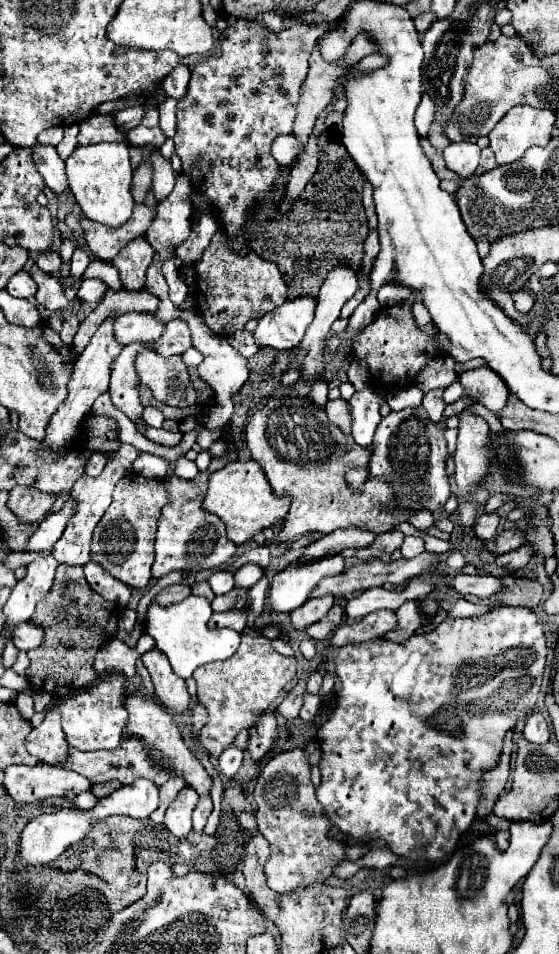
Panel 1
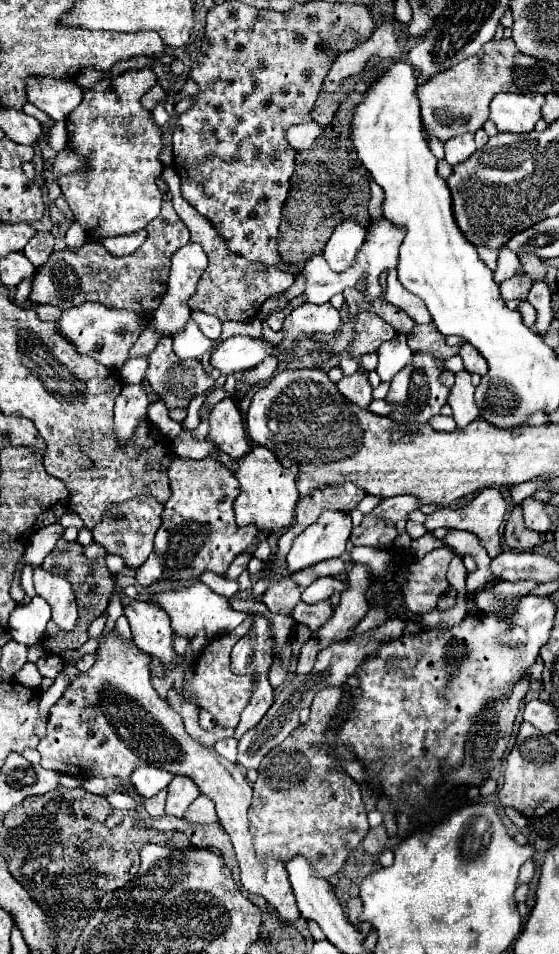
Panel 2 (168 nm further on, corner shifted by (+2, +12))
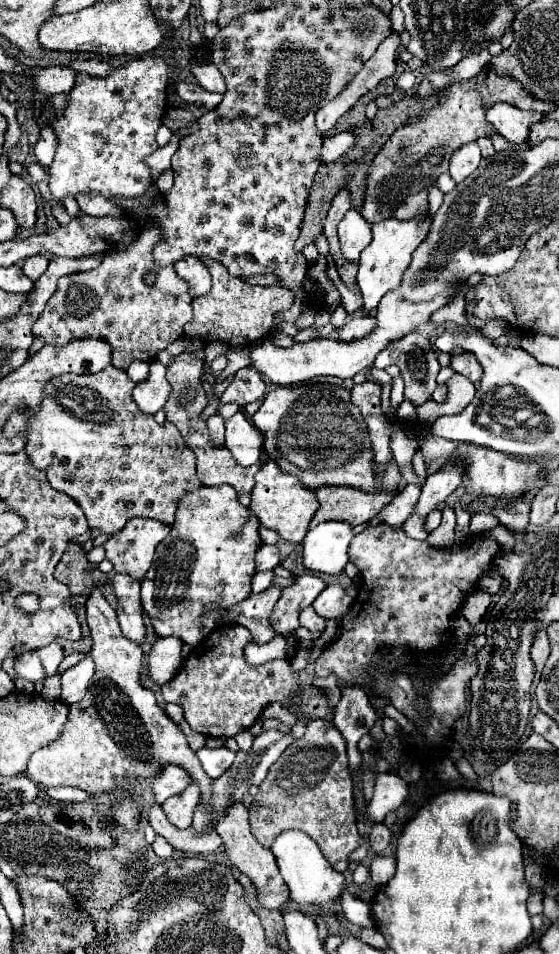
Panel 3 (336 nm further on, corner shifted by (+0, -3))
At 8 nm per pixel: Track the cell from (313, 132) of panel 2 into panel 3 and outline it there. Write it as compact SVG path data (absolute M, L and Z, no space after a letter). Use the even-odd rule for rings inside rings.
M343 131L339 135L333 135L333 137L327 137L323 139L323 151L321 151L321 161L323 163L331 163L335 159L339 159L341 155L345 155L353 145L355 133L353 131Z

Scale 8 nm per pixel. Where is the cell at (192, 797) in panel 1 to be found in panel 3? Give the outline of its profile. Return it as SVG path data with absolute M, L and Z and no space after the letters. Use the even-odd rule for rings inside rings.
M191 783L183 793L175 795L175 797L169 797L161 809L163 813L167 815L167 819L179 827L179 829L187 829L191 827L191 819L193 819L193 811L197 807L197 803L201 801L201 795L199 795L199 785L197 783Z

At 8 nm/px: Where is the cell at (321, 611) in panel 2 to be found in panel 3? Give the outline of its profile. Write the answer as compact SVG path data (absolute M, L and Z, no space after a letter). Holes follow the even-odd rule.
M305 607L299 615L301 627L307 627L309 631L325 631L325 619L315 613L313 607Z

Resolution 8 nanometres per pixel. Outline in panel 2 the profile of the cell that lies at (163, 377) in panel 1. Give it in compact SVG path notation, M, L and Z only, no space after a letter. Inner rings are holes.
M161 338L159 344L155 346L155 350L147 356L149 360L149 368L145 372L145 378L149 380L151 388L161 396L161 400L165 402L165 406L169 410L173 408L187 408L189 402L203 394L207 388L213 386L213 380L205 374L201 362L197 360L179 360L173 352L173 340L171 338Z

